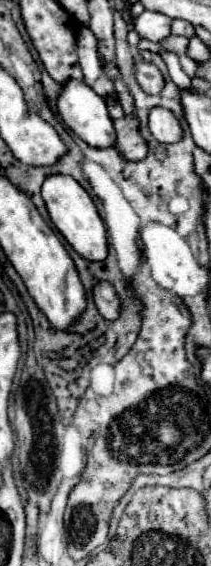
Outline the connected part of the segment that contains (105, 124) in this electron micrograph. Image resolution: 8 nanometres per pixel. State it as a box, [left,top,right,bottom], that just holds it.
[57,79,115,147]

